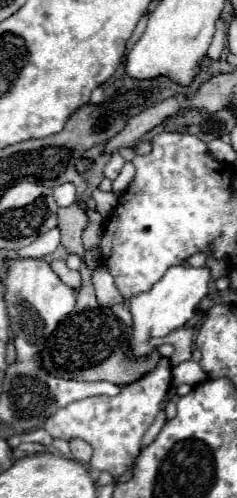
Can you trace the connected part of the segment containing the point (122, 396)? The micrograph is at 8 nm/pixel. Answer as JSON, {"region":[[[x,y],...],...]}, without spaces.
{"region":[[[160,358],[158,366],[152,372],[144,374],[128,386],[122,386],[122,392],[118,396],[90,396],[60,408],[46,420],[44,430],[50,432],[50,436],[68,442],[74,438],[82,438],[94,450],[94,456],[90,460],[92,470],[110,472],[114,474],[114,478],[118,478],[134,464],[136,456],[140,454],[142,436],[152,426],[168,394],[170,380],[170,362],[166,358]]]}

